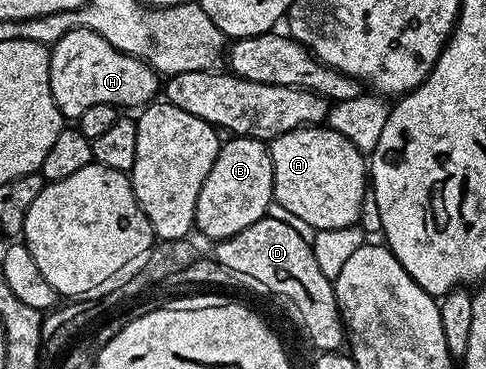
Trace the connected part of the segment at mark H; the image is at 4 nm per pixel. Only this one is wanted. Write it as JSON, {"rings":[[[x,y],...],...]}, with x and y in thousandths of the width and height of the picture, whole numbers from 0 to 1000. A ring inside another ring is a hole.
{"rings":[[[154,73],[117,117],[105,119],[99,173],[111,285],[119,285],[140,328],[163,328],[185,285],[235,285],[243,295],[294,293],[323,266],[333,236],[331,206],[315,182],[235,133],[218,100],[181,73]]]}

